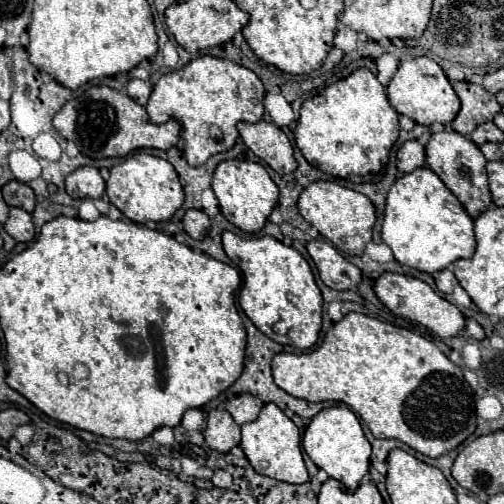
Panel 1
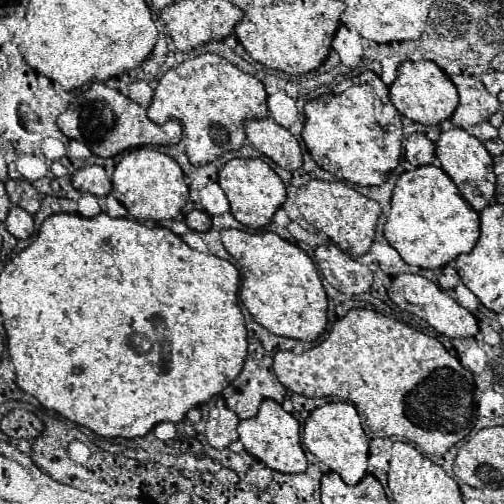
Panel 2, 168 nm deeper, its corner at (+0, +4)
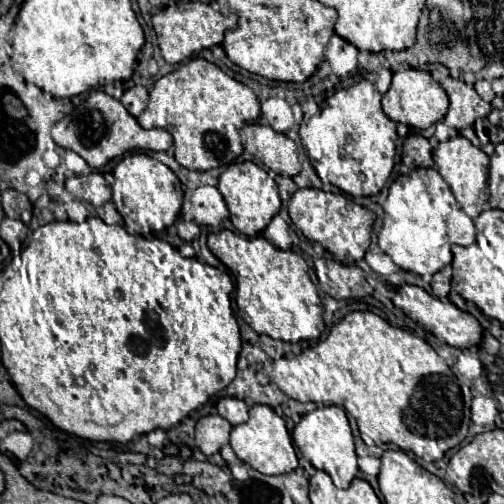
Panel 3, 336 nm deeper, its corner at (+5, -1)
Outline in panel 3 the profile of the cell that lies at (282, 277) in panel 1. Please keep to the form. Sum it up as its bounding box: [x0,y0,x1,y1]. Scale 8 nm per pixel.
[208,230,324,344]

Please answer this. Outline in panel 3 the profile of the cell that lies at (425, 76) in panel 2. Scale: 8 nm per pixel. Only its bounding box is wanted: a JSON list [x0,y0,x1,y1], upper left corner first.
[382,68,448,130]

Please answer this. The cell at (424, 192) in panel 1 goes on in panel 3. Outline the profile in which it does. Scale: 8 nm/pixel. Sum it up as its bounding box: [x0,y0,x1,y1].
[378,168,476,276]

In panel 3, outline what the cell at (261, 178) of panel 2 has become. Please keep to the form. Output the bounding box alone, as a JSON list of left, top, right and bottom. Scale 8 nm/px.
[218,162,280,236]

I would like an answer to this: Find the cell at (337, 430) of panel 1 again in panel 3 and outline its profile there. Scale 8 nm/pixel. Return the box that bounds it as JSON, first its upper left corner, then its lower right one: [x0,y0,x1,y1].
[292,406,358,488]

